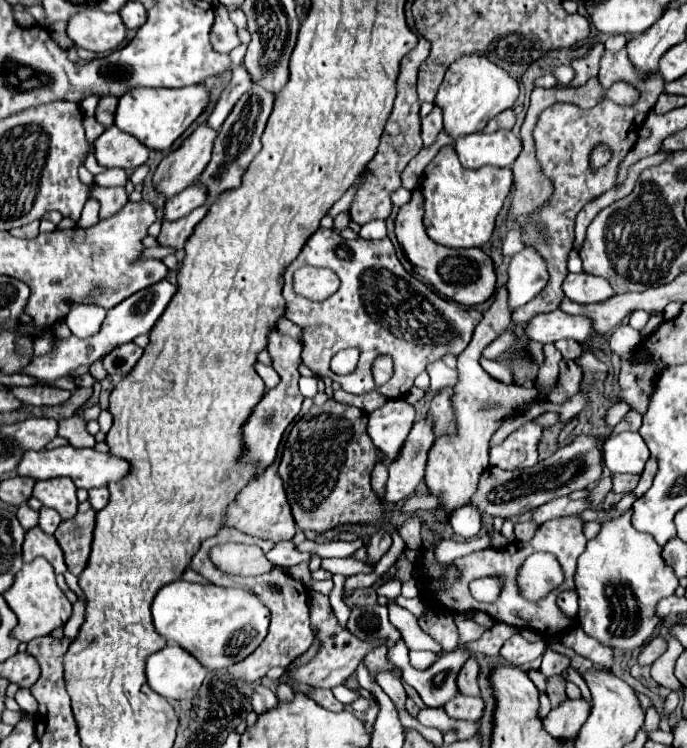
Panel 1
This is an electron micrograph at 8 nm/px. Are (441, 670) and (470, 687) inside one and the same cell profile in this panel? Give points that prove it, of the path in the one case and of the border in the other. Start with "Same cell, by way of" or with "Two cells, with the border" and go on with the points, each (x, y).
Two cells, with the border (459, 695), (458, 688), (456, 687), (456, 677), (458, 676), (459, 670), (463, 667), (463, 664), (468, 659), (470, 659), (471, 656)

